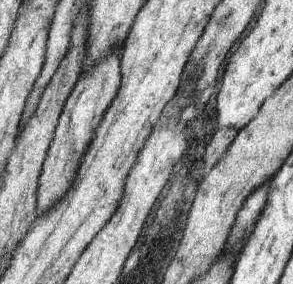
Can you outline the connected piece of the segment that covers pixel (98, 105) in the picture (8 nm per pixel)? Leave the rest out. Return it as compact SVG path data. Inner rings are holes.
M115 47L103 61L99 61L93 69L82 73L77 85L67 100L63 113L59 118L54 142L50 146L46 163L43 167L42 179L38 190L37 213L40 216L53 208L75 185L75 177L79 173L81 159L95 139L97 127L103 123L107 109L111 107L122 83L122 49Z

